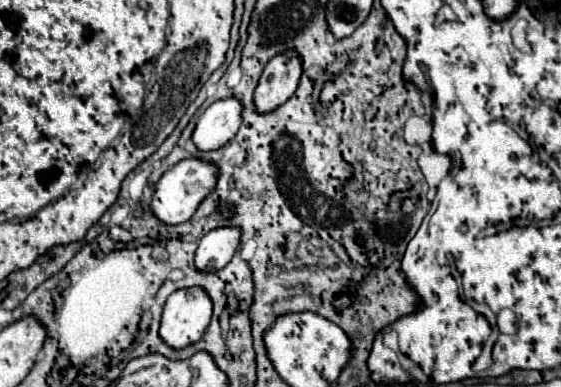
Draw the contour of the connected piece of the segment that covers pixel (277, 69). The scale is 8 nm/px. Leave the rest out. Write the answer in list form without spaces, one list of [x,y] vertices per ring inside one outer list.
[[[296,51],[276,55],[262,71],[258,87],[254,91],[256,113],[270,113],[286,103],[300,81],[300,57]]]

